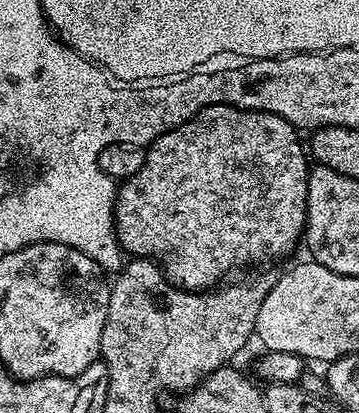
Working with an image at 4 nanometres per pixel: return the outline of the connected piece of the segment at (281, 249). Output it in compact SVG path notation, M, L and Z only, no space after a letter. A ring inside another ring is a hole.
M220 102L214 106L204 106L200 112L192 115L183 124L161 134L149 143L145 150L143 166L130 178L120 183L117 201L113 208L113 220L117 232L117 241L126 255L156 260L163 267L170 283L182 290L204 292L216 287L222 280L228 279L232 270L240 266L249 266L252 262L269 262L272 258L281 258L296 248L305 232L305 209L307 208L307 180L311 169L306 147L301 147L297 139L298 131L292 122L283 120L266 110L241 110L238 106L226 106Z

